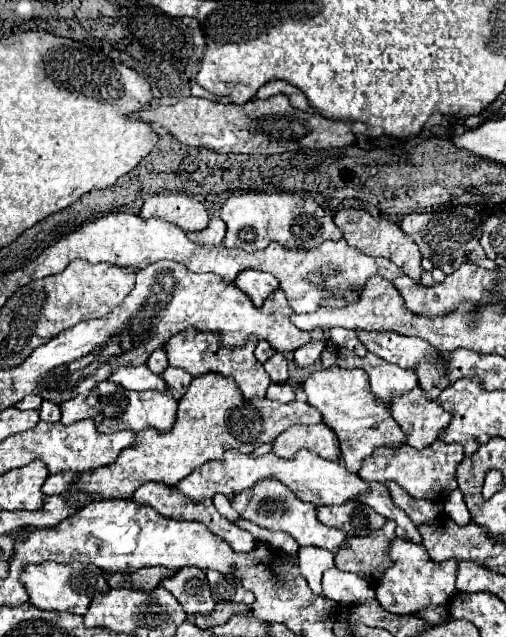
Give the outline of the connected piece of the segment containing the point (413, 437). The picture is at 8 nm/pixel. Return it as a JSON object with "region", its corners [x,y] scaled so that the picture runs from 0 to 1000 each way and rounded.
{"region":[[[830,609],[779,628],[771,644],[775,656],[802,681],[802,697],[822,706],[858,697],[858,691],[866,691],[870,678],[893,659],[893,650],[870,641],[858,628],[846,628],[846,622],[830,615]]]}

